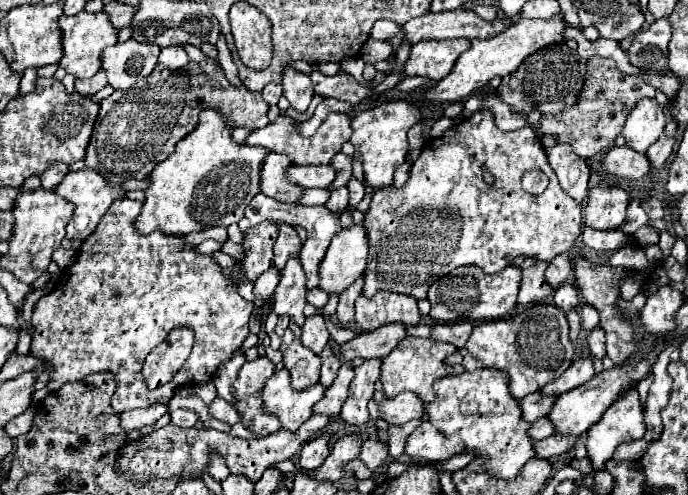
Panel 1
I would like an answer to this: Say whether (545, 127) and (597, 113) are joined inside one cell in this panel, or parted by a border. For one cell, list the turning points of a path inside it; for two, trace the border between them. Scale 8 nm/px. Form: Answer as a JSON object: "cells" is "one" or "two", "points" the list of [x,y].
{"cells":"one","points":[[560,128]]}

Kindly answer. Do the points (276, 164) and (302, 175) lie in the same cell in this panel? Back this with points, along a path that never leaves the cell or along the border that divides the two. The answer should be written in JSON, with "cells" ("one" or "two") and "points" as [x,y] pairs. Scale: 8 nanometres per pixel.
{"cells":"two","points":[[293,165],[287,171],[287,179],[291,183],[297,184],[298,186],[301,186],[305,189]]}

